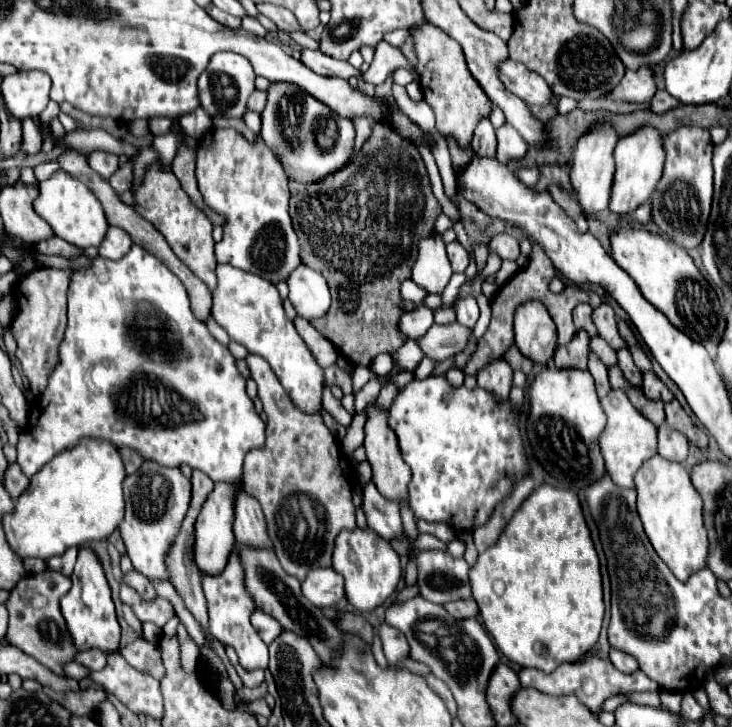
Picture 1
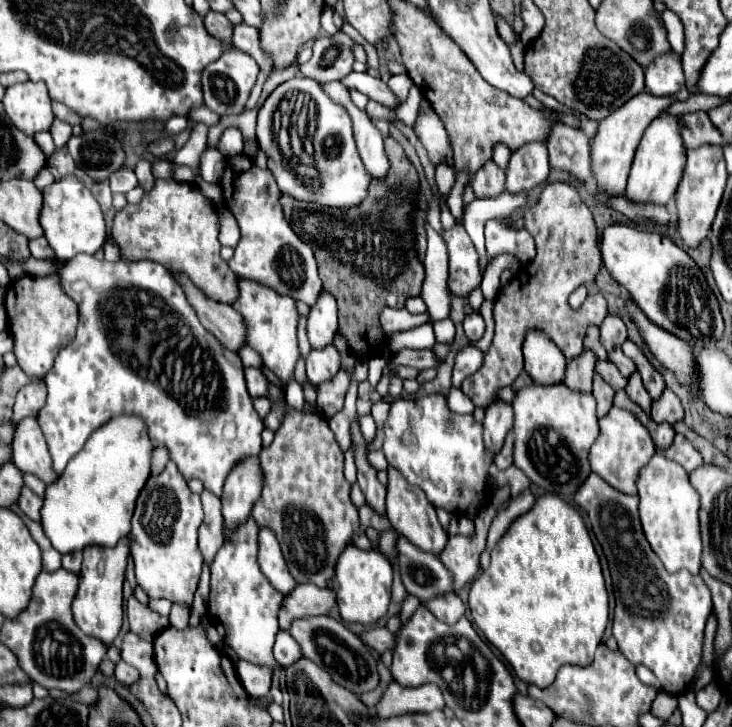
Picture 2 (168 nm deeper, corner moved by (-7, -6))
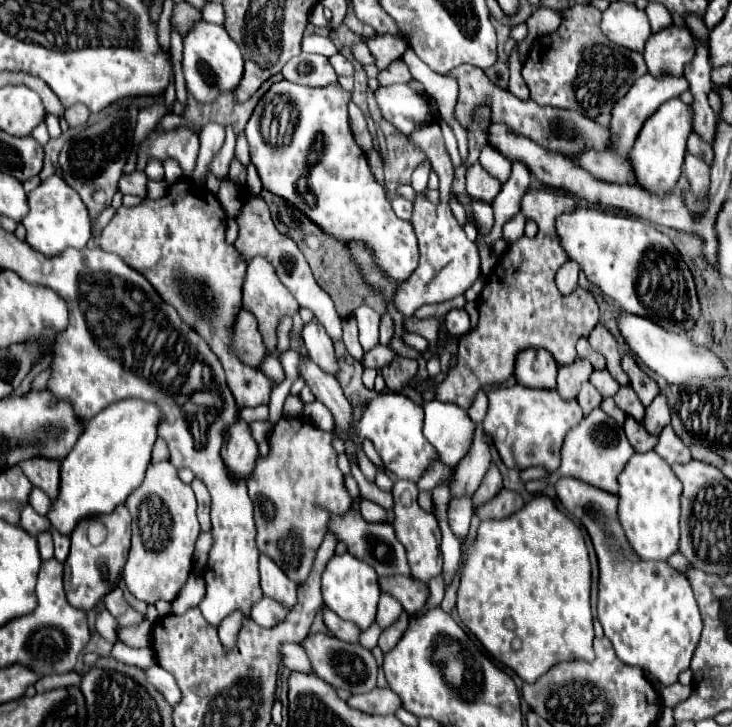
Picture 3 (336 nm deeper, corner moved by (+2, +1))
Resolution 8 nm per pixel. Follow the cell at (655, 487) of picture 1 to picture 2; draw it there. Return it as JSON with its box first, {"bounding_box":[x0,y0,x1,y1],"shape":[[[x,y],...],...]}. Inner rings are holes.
{"bounding_box":[638,453,700,573],"shape":[[[656,453],[644,469],[638,473],[638,513],[642,521],[644,535],[652,547],[652,551],[660,557],[668,573],[688,569],[690,573],[700,571],[700,525],[698,525],[698,509],[700,497],[696,489],[692,489],[688,481],[688,473],[676,465],[676,461],[668,461],[662,453]]]}

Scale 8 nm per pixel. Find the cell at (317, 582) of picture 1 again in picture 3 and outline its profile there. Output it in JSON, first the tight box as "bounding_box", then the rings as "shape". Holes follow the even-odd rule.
{"bounding_box":[251,596,289,628],"shape":[[[263,596],[251,610],[251,618],[263,626],[263,628],[273,628],[277,626],[279,622],[283,622],[289,614],[289,608],[285,608],[281,602],[269,598],[269,596]]]}

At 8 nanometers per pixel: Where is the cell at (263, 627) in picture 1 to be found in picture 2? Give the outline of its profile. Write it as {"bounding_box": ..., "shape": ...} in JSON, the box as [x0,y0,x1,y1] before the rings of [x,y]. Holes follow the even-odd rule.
{"bounding_box":[274,631,302,667],"shape":[[[278,631],[276,635],[276,643],[274,643],[274,657],[282,667],[288,667],[292,663],[296,663],[302,657],[300,645],[296,645],[296,641],[292,639],[290,633]]]}

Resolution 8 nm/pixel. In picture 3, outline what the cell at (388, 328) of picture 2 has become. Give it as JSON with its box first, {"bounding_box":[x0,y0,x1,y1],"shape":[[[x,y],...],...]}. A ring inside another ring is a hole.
{"bounding_box":[355,304,381,351],"shape":[[[363,304],[355,312],[355,320],[359,324],[359,342],[364,351],[369,351],[379,344],[381,315],[375,312],[371,306]]]}

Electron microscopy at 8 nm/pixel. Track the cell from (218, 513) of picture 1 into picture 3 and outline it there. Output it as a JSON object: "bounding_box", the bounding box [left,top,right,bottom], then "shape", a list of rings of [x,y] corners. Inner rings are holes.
{"bounding_box":[221,420,259,480],"shape":[[[239,420],[235,426],[231,426],[231,430],[227,430],[227,440],[223,444],[221,456],[231,478],[247,480],[251,476],[259,458],[259,450],[247,422]]]}

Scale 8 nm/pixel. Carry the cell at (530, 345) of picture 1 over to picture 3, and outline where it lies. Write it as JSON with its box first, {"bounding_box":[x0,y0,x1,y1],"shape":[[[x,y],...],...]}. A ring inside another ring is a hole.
{"bounding_box":[515,348,557,388],"shape":[[[531,348],[517,354],[515,378],[527,388],[555,388],[557,362],[543,348]]]}

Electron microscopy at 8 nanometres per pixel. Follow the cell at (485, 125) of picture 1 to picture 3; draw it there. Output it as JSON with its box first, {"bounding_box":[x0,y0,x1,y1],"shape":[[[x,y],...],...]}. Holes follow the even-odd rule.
{"bounding_box":[467,162,501,202],"shape":[[[479,162],[469,166],[467,170],[467,192],[479,200],[491,202],[501,190],[501,182],[493,178]]]}

